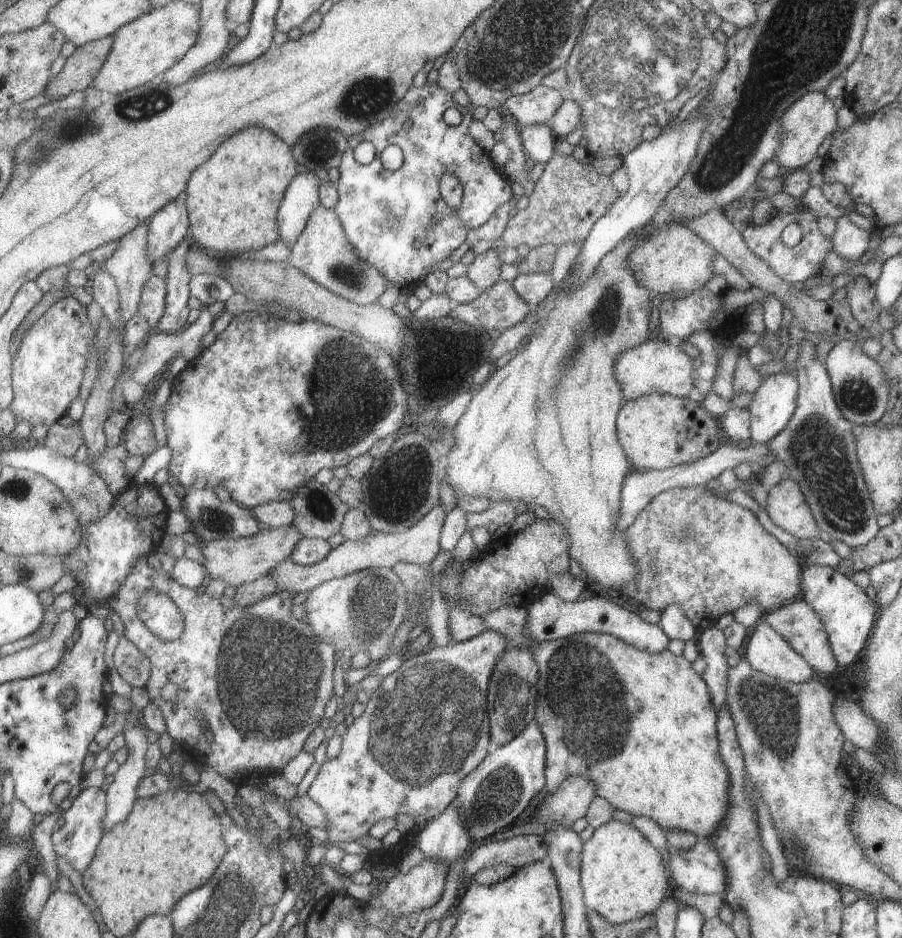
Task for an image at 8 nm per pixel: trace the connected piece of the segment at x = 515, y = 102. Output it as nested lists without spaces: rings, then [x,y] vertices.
[[[541,84],[522,95],[510,96],[503,104],[518,127],[530,124],[550,124],[551,115],[563,102],[557,89]]]

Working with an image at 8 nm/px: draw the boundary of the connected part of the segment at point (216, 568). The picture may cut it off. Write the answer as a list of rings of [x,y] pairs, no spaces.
[[[295,525],[281,528],[264,528],[258,535],[238,539],[222,538],[218,541],[202,541],[199,549],[205,560],[201,563],[211,579],[224,580],[228,586],[236,588],[265,576],[281,561],[292,556],[294,548],[303,538]]]

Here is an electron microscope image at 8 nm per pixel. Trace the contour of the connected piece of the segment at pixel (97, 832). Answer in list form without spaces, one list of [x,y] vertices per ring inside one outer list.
[[[103,787],[83,789],[72,802],[71,808],[64,810],[56,820],[52,832],[52,844],[57,857],[66,858],[84,876],[92,865],[104,837],[105,810],[108,808],[108,794]]]

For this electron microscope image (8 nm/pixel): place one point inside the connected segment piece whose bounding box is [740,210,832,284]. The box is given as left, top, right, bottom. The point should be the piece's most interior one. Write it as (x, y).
(791, 264)

